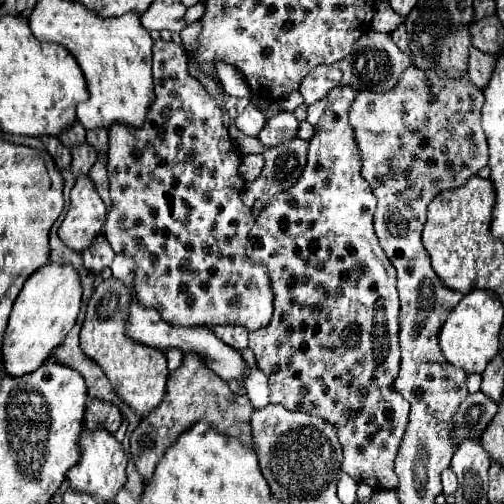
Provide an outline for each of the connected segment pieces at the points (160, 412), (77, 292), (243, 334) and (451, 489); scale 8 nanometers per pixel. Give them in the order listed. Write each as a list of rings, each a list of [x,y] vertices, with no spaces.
[[[185,354],[181,366],[169,374],[163,402],[155,410],[151,410],[151,414],[147,414],[139,422],[135,432],[131,434],[133,464],[147,484],[151,480],[161,456],[165,454],[165,450],[171,444],[175,444],[175,438],[201,420],[207,420],[211,428],[219,430],[219,434],[237,438],[239,442],[253,448],[251,426],[249,426],[251,410],[253,410],[251,402],[243,396],[235,396],[235,392],[229,388],[229,384],[223,382],[217,374],[213,374],[201,362],[201,358],[197,358],[195,354]]]
[[[49,262],[37,270],[17,296],[9,324],[3,336],[3,368],[7,376],[23,376],[35,372],[47,362],[53,348],[57,348],[73,328],[81,306],[81,282],[69,264]]]
[[[213,326],[211,332],[213,332],[219,340],[223,340],[225,344],[229,344],[229,346],[235,348],[235,350],[247,348],[247,334],[249,334],[249,332],[247,332],[245,328],[241,328],[241,326]]]
[[[451,468],[443,470],[441,480],[443,480],[443,494],[445,494],[445,496],[455,494],[455,490],[457,490],[457,476],[453,474],[453,470],[451,470]]]

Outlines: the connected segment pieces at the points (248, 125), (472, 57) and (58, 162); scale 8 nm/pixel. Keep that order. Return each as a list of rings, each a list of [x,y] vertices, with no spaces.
[[[249,104],[249,106],[243,110],[243,114],[237,116],[237,128],[239,128],[243,134],[247,134],[247,136],[257,136],[257,134],[263,130],[265,122],[267,122],[267,118],[265,118],[263,112],[259,112],[253,104]]]
[[[471,48],[471,52],[469,52],[469,74],[467,74],[469,80],[477,88],[485,90],[491,74],[495,70],[495,62],[497,62],[495,56],[489,56],[489,54],[483,54],[477,48]]]
[[[41,136],[41,142],[45,144],[47,152],[51,154],[51,158],[55,160],[55,166],[59,170],[65,170],[71,166],[71,152],[53,136]]]

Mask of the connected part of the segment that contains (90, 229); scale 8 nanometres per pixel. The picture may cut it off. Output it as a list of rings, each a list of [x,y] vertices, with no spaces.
[[[87,176],[77,178],[71,190],[71,206],[59,226],[59,238],[75,252],[89,248],[105,222],[105,204]]]

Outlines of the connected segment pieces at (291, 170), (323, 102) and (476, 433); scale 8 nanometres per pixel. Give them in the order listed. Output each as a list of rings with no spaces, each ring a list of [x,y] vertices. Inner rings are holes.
[[[293,138],[275,148],[263,150],[265,168],[255,182],[247,182],[243,188],[243,202],[251,208],[255,200],[261,200],[263,206],[275,198],[275,194],[289,190],[303,172],[307,164],[307,146],[309,142]]]
[[[321,98],[319,102],[315,102],[315,104],[311,104],[309,108],[307,108],[307,122],[309,124],[317,124],[319,122],[319,118],[321,118],[321,114],[323,114],[323,110],[325,110],[325,106],[327,106],[327,98]]]
[[[483,392],[469,394],[455,412],[451,438],[459,446],[467,438],[479,438],[497,412],[497,404]]]

